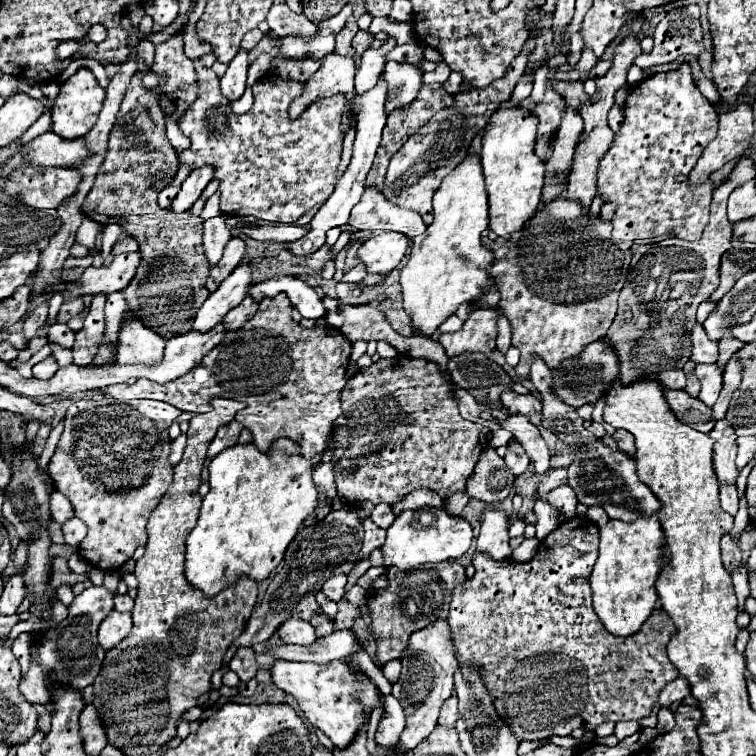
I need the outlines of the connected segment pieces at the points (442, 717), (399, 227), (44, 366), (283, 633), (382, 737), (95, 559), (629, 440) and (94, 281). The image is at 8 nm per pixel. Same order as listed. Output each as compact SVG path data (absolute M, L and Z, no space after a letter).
M451 696L445 706L441 708L441 714L439 714L439 724L441 726L447 726L447 728L453 728L457 722L457 698Z
M367 186L363 192L359 204L351 212L349 224L355 230L393 230L407 238L415 238L425 230L419 214L393 206L393 202L389 202L381 190L373 186Z
M47 356L45 360L41 360L41 362L37 362L35 366L33 366L33 376L35 378L39 378L39 380L49 380L49 378L53 378L53 374L57 372L57 362L55 362L55 358L53 356Z
M291 618L289 622L285 622L283 626L279 626L277 634L281 636L281 640L285 644L299 644L299 646L311 646L317 636L315 636L315 628L305 622L305 620L297 620L297 618Z
M385 696L385 712L375 732L375 742L379 746L389 748L399 740L403 728L405 728L405 714L403 708L399 706L399 700L393 696Z
M77 400L67 408L65 432L47 470L53 478L55 490L71 500L75 516L89 526L87 536L79 544L79 554L95 568L119 570L139 546L145 546L147 520L159 500L165 496L173 478L173 466L167 460L171 446L167 430L179 414L179 408L159 400L129 400L109 404L99 404L95 400Z
M617 430L613 434L613 440L617 442L619 450L625 450L625 454L629 454L633 458L635 454L635 442L633 442L633 434L629 434L627 430Z
M131 252L131 254L115 256L115 260L111 262L109 268L105 268L105 266L101 266L101 268L89 266L81 274L81 278L77 278L73 282L49 284L43 290L43 294L39 294L35 298L35 304L49 302L55 292L61 292L63 300L75 300L75 298L83 298L85 294L95 296L95 294L111 294L111 292L123 290L131 282L139 262L141 262L141 254Z

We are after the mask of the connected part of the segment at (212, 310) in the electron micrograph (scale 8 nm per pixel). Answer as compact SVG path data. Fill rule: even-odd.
M239 264L233 274L225 278L225 282L205 300L205 304L199 308L193 330L197 332L209 332L213 326L217 326L225 314L239 306L245 298L247 288L251 286L251 264Z

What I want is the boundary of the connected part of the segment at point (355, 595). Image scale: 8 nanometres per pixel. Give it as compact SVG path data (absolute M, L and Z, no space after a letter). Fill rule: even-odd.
M355 584L353 588L349 588L347 590L347 596L345 596L351 604L355 604L355 606L363 606L365 602L367 602L367 590L365 588L361 588L359 584Z

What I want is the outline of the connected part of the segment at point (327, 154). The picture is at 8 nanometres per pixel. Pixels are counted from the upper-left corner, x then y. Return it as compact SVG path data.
M201 60L195 62L199 78L199 96L187 110L185 118L179 122L181 132L191 140L191 148L179 156L181 164L199 168L205 164L215 164L215 178L221 178L221 210L229 216L253 216L269 222L295 222L313 206L323 204L329 194L333 194L337 184L337 166L341 162L341 110L347 104L343 94L331 98L321 98L313 102L301 118L289 120L289 104L301 94L303 84L295 80L281 80L279 76L261 78L253 86L255 104L247 114L233 114L229 100L221 94L219 78L211 68L205 68Z

